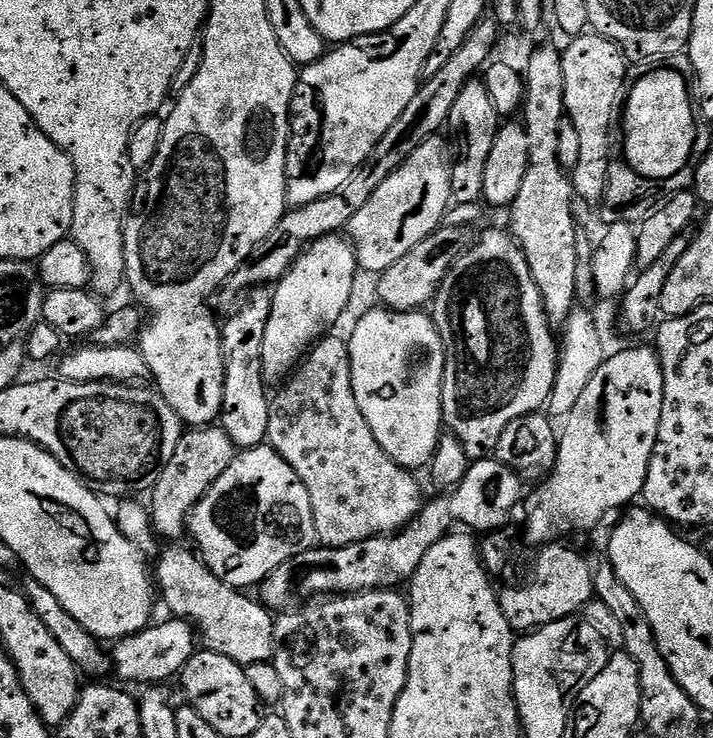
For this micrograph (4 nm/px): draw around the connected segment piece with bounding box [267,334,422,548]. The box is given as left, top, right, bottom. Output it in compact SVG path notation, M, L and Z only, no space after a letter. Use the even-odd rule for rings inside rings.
M329 334L312 345L280 390L270 400L267 443L288 463L290 470L302 478L302 486L306 486L306 494L310 494L316 540L323 547L341 548L366 538L387 536L405 528L420 513L422 499L420 484L412 477L415 475L398 466L398 462L391 460L386 450L378 446L378 438L374 438L366 418L362 418L362 410L358 410L347 339L339 340L336 334Z

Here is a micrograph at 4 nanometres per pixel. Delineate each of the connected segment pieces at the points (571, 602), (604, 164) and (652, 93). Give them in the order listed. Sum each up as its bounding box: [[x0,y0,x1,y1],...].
[[499,546,596,634],[562,36,630,201],[622,68,697,182]]

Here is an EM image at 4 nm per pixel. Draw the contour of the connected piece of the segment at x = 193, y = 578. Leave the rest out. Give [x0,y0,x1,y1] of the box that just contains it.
[154,546,276,666]

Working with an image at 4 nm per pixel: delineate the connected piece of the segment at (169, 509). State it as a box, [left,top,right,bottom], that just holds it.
[150,426,238,542]

